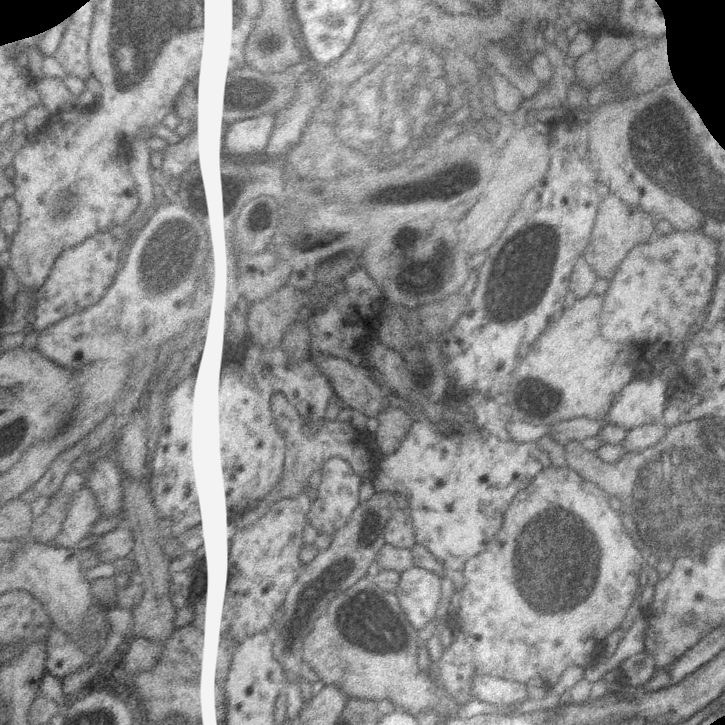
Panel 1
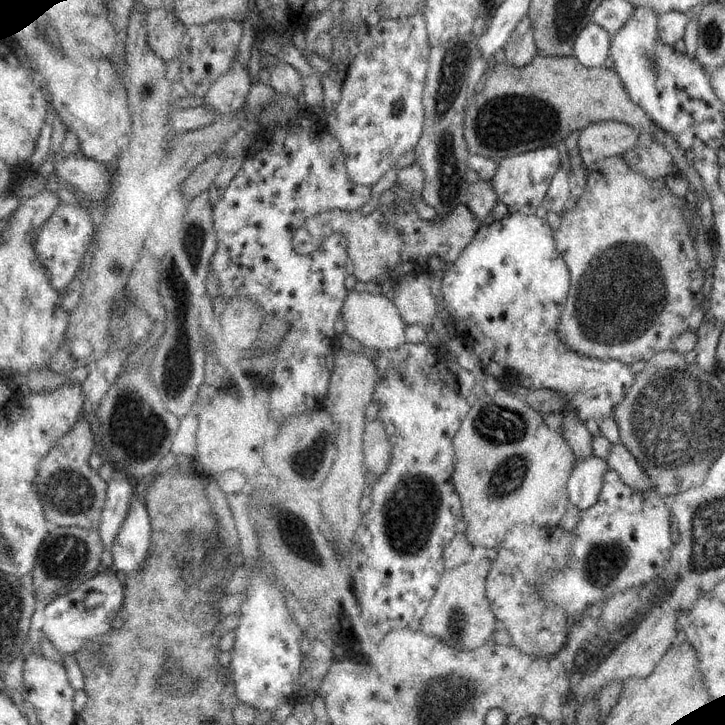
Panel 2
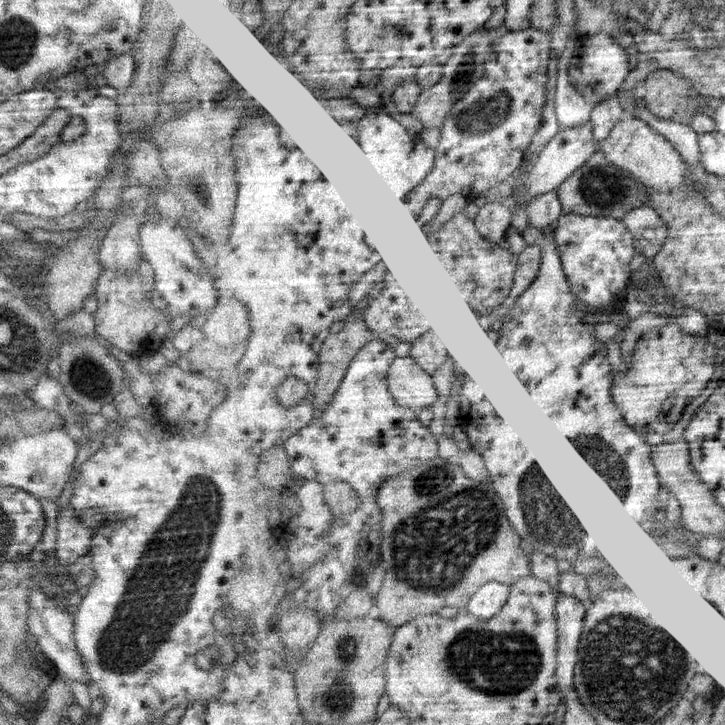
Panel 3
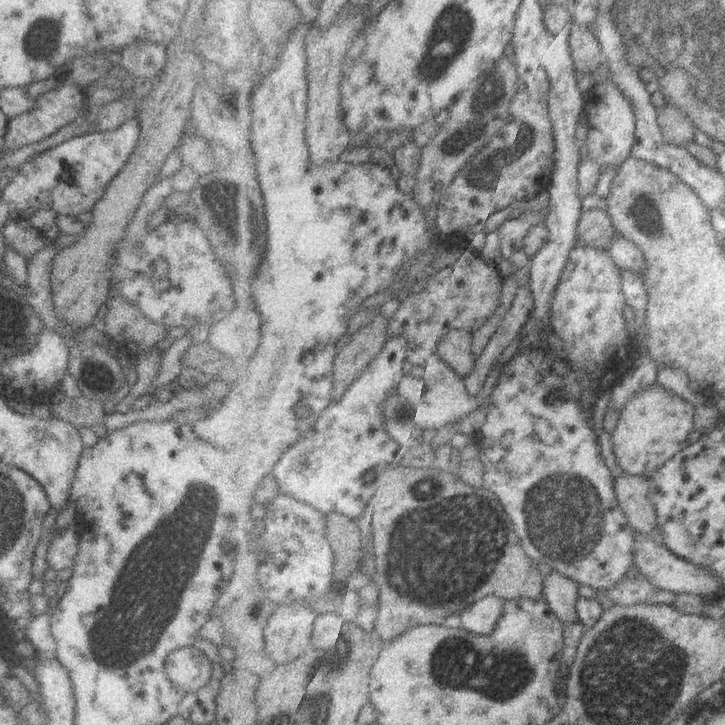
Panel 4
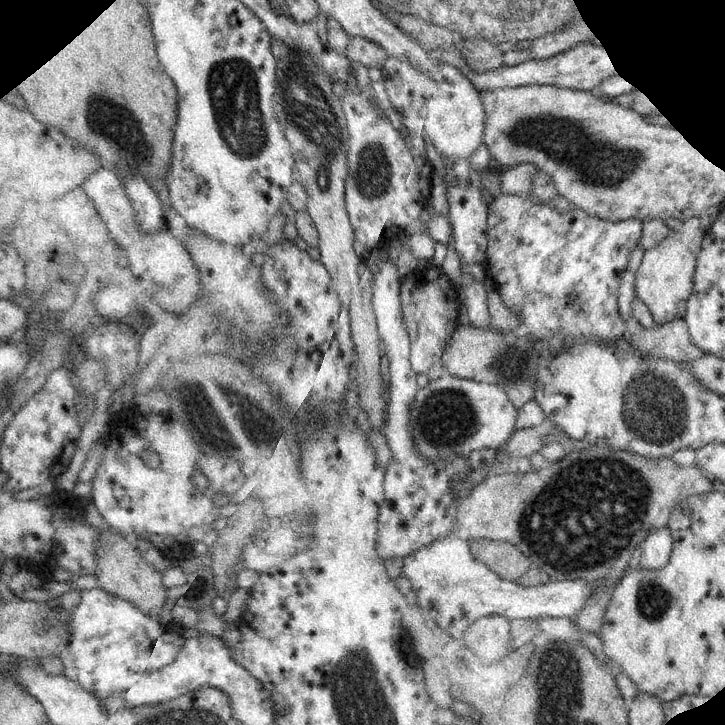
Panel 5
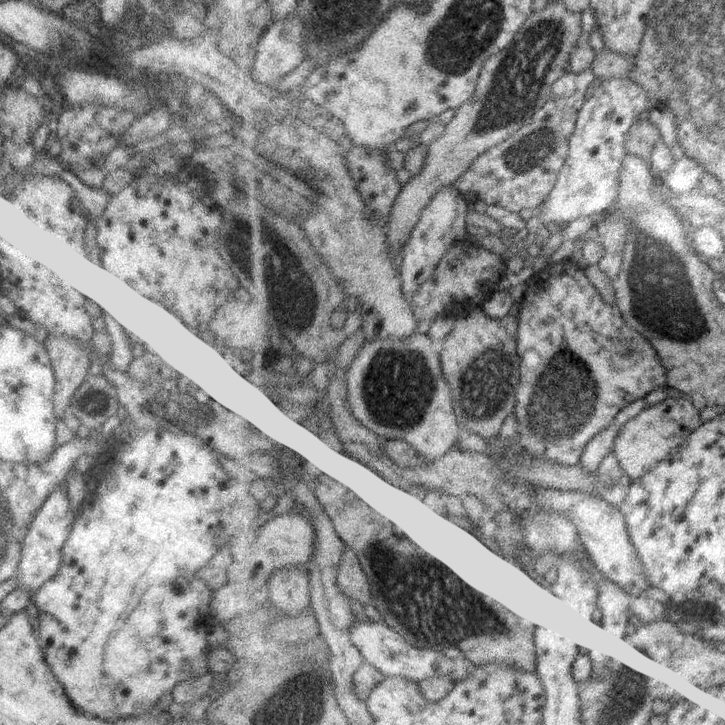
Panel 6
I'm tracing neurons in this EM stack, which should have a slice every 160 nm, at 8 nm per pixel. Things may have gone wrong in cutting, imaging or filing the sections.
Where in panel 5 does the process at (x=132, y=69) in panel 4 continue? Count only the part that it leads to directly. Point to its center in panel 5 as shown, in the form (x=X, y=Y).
(x=0, y=319)

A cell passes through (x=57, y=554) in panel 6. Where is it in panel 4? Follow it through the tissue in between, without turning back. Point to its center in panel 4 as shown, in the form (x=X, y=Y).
(x=49, y=449)

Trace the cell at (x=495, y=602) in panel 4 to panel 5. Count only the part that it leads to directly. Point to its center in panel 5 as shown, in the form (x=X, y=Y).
(x=658, y=548)

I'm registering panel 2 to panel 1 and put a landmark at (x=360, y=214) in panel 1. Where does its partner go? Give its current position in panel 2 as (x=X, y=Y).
(x=245, y=445)

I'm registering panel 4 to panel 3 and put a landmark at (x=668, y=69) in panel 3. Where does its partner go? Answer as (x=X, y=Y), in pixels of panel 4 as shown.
(x=688, y=110)

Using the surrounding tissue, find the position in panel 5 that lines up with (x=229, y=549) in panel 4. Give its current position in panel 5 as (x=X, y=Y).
(x=400, y=623)

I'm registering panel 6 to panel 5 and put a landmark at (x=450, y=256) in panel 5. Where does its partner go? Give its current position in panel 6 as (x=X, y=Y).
(x=512, y=256)

